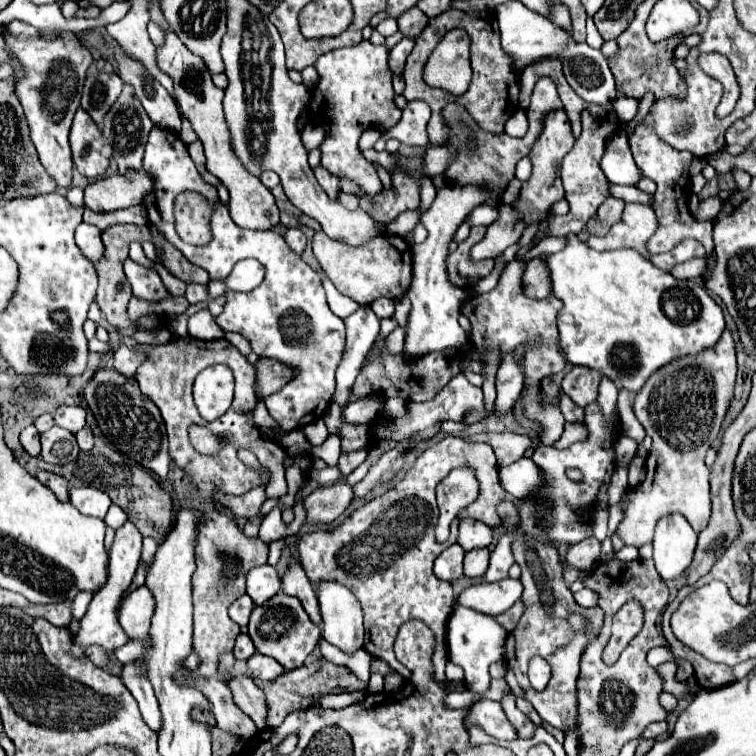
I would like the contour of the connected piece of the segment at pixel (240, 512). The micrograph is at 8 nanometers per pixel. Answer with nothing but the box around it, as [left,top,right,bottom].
[215,487,267,519]

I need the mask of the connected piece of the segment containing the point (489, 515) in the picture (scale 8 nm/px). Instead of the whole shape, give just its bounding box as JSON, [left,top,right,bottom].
[299,437,509,679]

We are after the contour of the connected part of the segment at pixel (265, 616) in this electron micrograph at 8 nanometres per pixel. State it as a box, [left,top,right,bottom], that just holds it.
[247,591,321,669]

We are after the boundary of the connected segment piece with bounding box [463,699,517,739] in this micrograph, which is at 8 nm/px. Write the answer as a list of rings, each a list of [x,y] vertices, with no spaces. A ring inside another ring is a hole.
[[[481,699],[475,705],[471,705],[469,715],[463,719],[463,725],[465,725],[465,731],[467,731],[467,725],[479,725],[487,735],[495,739],[517,739],[515,729],[507,721],[497,701]]]

